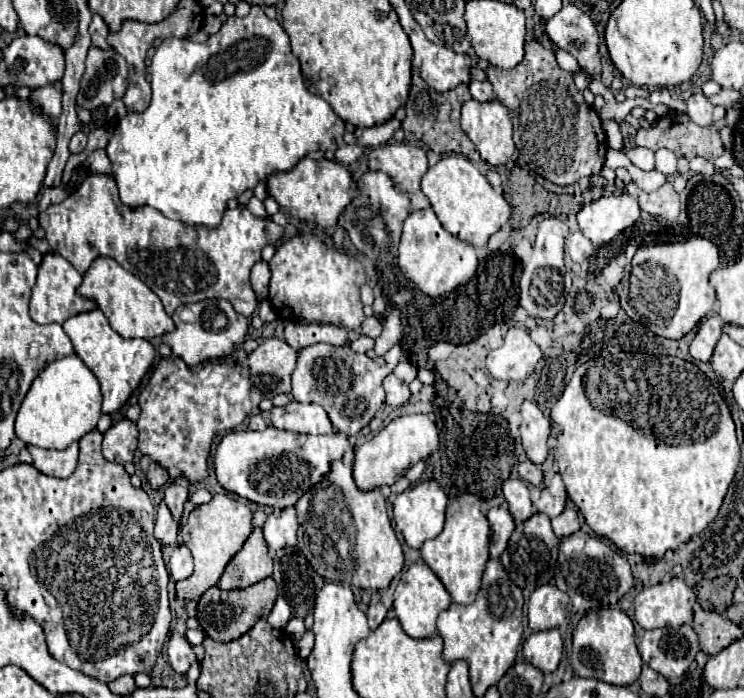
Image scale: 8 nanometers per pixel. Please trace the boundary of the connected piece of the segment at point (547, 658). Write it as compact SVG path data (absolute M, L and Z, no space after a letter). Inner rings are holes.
M557 628L547 632L533 632L523 642L523 656L541 672L555 672L563 654L563 640Z

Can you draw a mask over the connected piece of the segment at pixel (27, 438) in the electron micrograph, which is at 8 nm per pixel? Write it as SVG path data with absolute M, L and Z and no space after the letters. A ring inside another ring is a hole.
M77 354L47 364L47 368L33 380L15 420L15 434L27 446L39 448L67 448L95 430L101 418L101 390L95 374L83 364Z

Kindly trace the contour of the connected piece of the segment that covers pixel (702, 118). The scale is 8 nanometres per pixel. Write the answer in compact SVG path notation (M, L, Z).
M703 92L693 94L693 96L687 100L687 116L689 116L697 126L703 126L703 128L713 126L713 106L709 104L709 100L705 98Z

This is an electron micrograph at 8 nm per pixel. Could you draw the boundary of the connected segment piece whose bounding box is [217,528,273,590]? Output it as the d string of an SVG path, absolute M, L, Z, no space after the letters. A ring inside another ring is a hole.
M255 528L247 538L247 542L243 544L243 548L227 564L217 586L223 590L239 590L257 584L269 578L271 574L273 574L273 560L267 554L261 528Z

